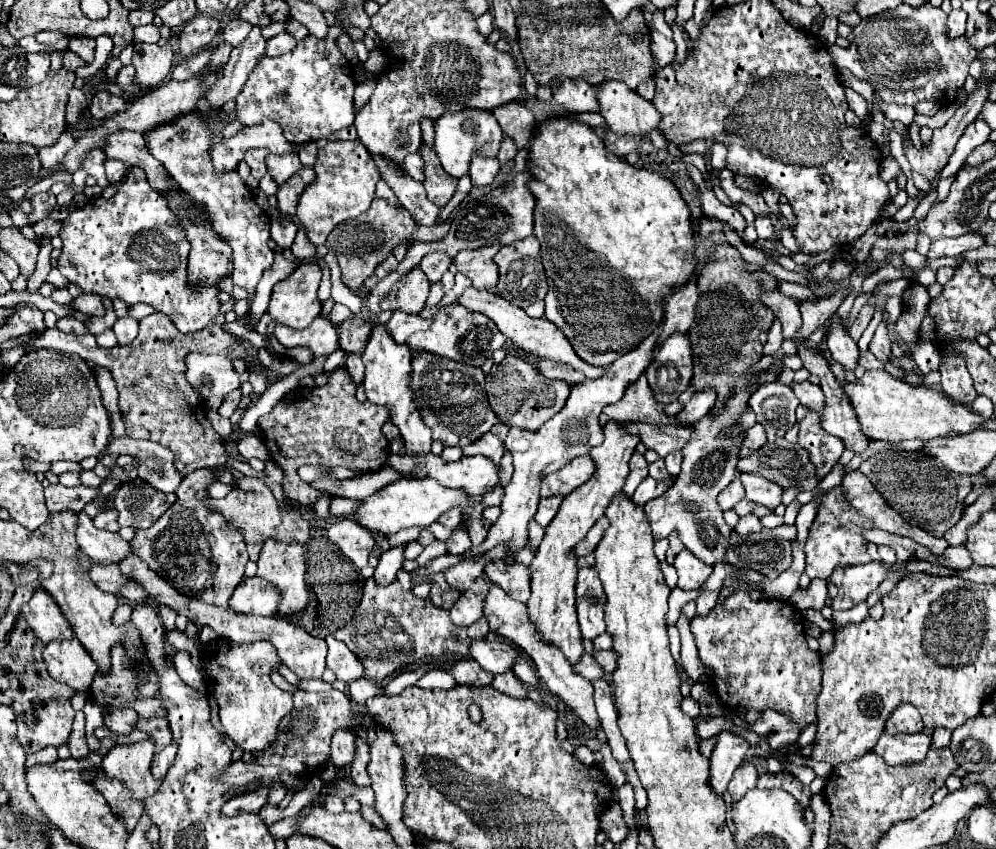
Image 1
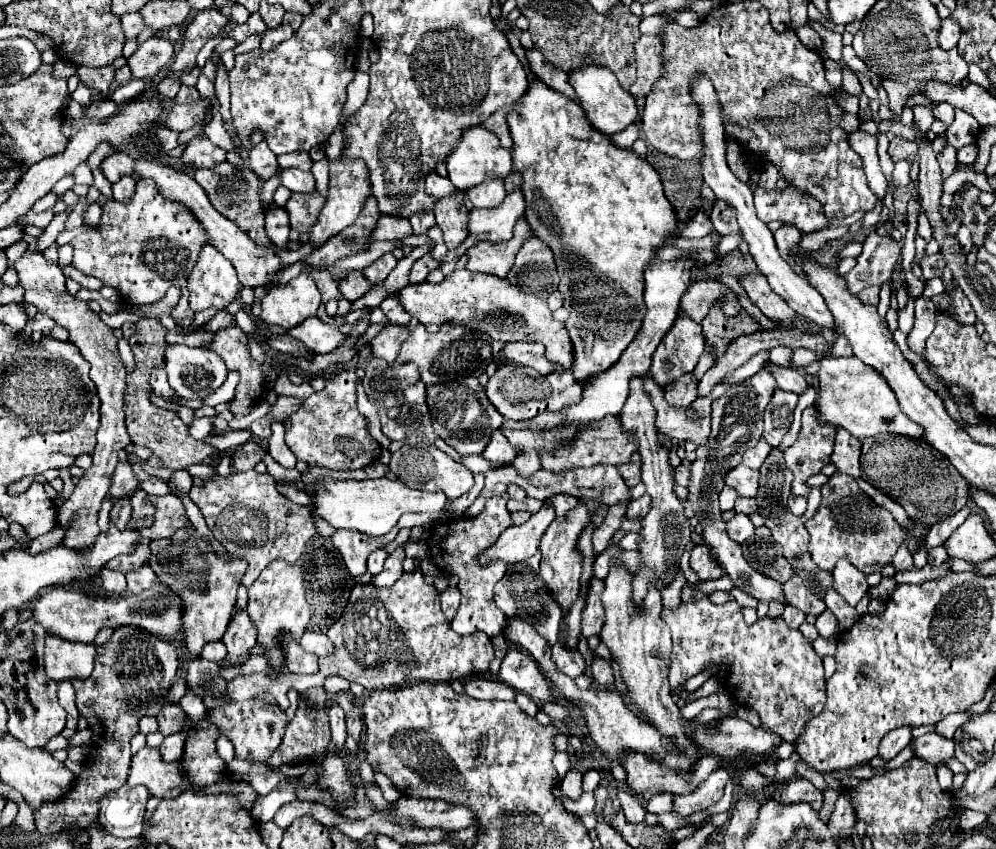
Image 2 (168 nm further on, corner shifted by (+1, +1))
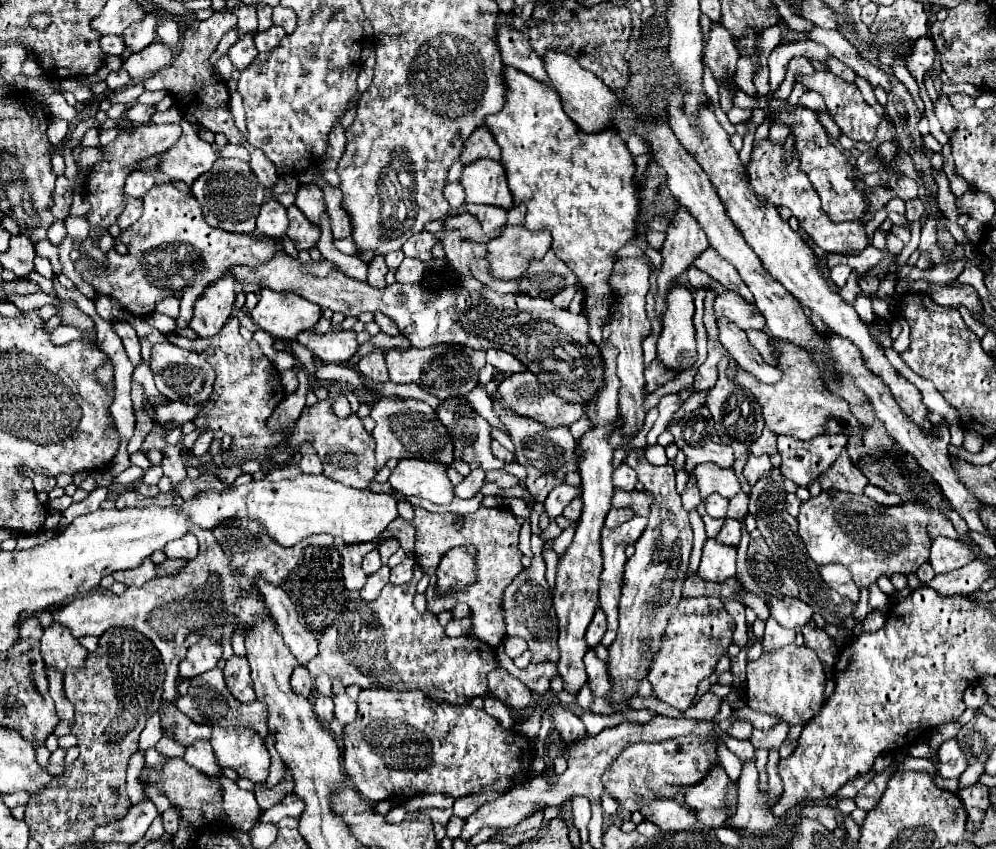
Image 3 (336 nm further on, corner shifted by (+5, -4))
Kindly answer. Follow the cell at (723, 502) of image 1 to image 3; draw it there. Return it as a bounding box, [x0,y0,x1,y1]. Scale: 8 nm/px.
[706,495,728,517]

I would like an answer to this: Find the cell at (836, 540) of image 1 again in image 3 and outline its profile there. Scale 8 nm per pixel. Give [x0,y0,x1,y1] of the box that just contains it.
[798,489,960,587]

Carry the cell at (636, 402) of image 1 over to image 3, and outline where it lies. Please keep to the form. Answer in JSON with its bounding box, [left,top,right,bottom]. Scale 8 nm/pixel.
[666,405,732,471]

